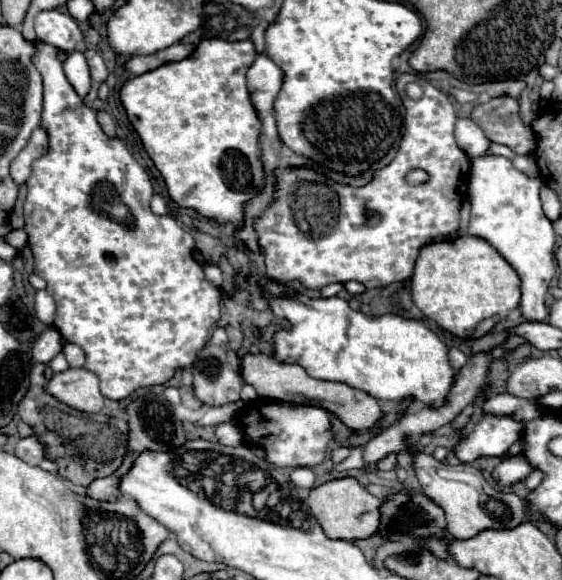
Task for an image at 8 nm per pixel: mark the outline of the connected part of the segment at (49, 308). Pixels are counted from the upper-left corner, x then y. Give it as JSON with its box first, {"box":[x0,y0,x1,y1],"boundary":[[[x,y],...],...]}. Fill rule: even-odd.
{"box":[34,290,56,326],"boundary":[[[46,290],[36,291],[34,308],[40,322],[44,322],[46,326],[50,326],[54,322],[56,304],[54,304],[54,298]]]}

